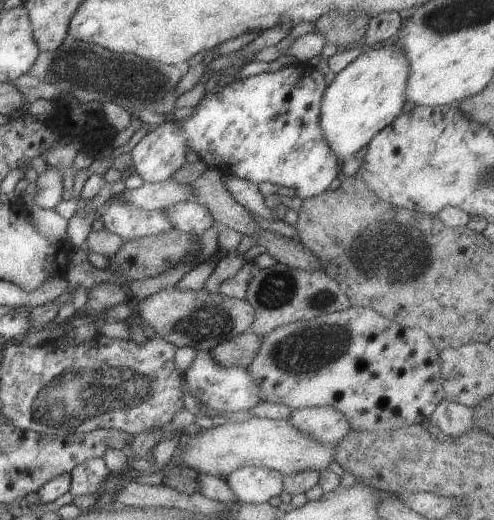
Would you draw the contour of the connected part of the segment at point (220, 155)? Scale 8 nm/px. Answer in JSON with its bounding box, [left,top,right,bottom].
[130,62,338,200]

